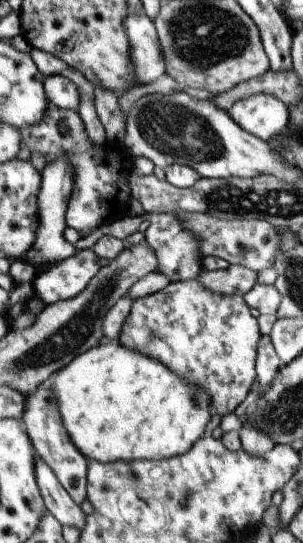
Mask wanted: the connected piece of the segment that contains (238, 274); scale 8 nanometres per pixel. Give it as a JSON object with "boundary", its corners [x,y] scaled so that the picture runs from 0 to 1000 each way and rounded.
{"boundary":[[[752,488],[739,497],[673,499],[650,512],[706,541],[805,545],[851,523],[851,505],[799,488]]]}

